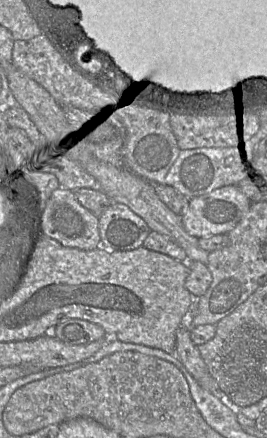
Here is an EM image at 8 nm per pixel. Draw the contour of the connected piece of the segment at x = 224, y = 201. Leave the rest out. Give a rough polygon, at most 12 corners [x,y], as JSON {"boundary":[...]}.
{"boundary":[[236,185],[191,198],[181,219],[198,239],[228,234],[250,205]]}

